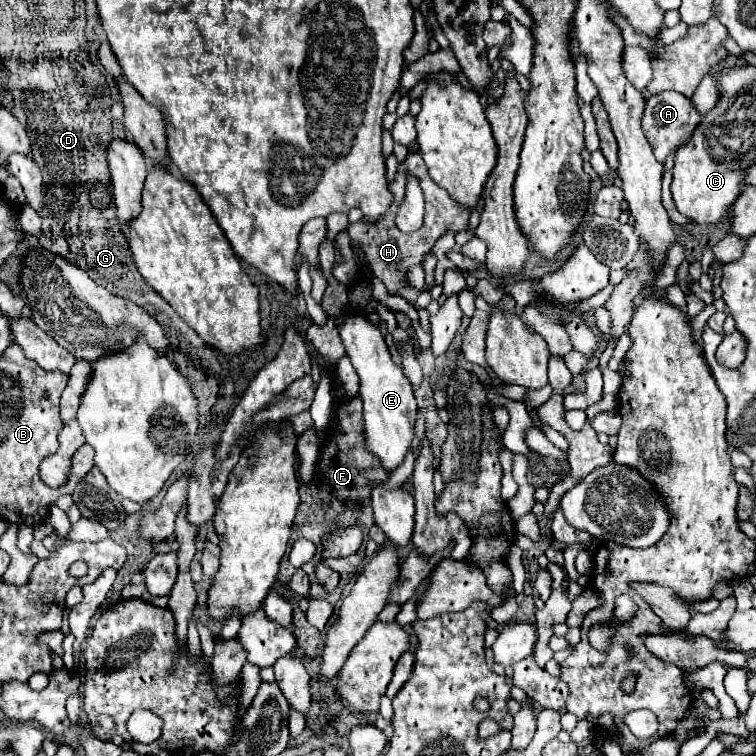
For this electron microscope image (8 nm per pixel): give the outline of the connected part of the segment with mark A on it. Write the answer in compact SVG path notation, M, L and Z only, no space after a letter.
M663 92L663 94L647 98L647 106L645 106L645 114L643 114L643 132L653 148L655 158L659 162L665 162L667 154L677 144L685 144L689 140L689 136L693 134L695 126L701 120L703 120L703 116L699 116L699 112L693 108L691 100L687 100L685 96L681 96L677 92Z

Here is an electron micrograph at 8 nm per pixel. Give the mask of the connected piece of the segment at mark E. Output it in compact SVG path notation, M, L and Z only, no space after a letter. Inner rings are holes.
M349 308L343 312L347 318L341 326L341 340L345 346L351 364L355 366L361 378L361 398L365 410L365 438L367 448L379 456L385 468L397 468L405 454L409 452L411 440L415 436L413 426L417 420L417 402L413 396L413 386L403 372L403 366L397 366L391 358L389 346L377 324L373 324L367 314L359 312L357 308Z

